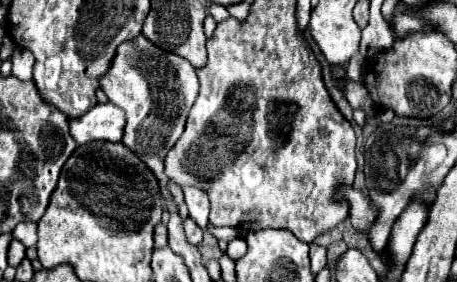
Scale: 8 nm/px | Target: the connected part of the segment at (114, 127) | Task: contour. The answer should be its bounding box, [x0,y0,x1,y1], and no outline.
[69,101,125,145]

